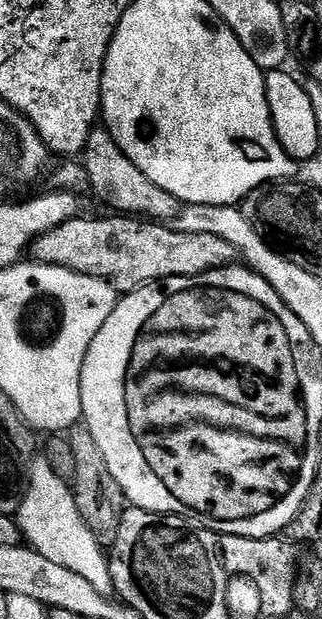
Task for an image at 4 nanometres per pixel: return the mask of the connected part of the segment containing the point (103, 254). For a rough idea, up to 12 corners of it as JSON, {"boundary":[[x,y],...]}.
{"boundary":[[81,215],[35,260],[120,295],[237,264],[218,235],[135,215]]}

